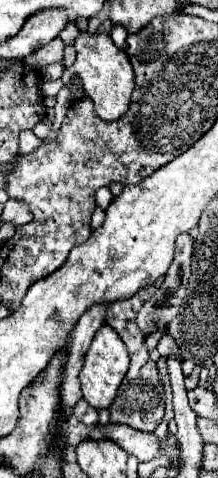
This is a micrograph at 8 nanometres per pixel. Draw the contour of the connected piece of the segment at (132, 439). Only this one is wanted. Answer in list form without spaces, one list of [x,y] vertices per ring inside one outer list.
[[[108,424],[108,426],[96,426],[88,438],[90,440],[100,440],[106,438],[118,442],[128,454],[136,456],[140,462],[148,462],[156,456],[160,456],[160,444],[154,438],[154,434],[138,432],[136,428],[130,428],[126,424]]]

